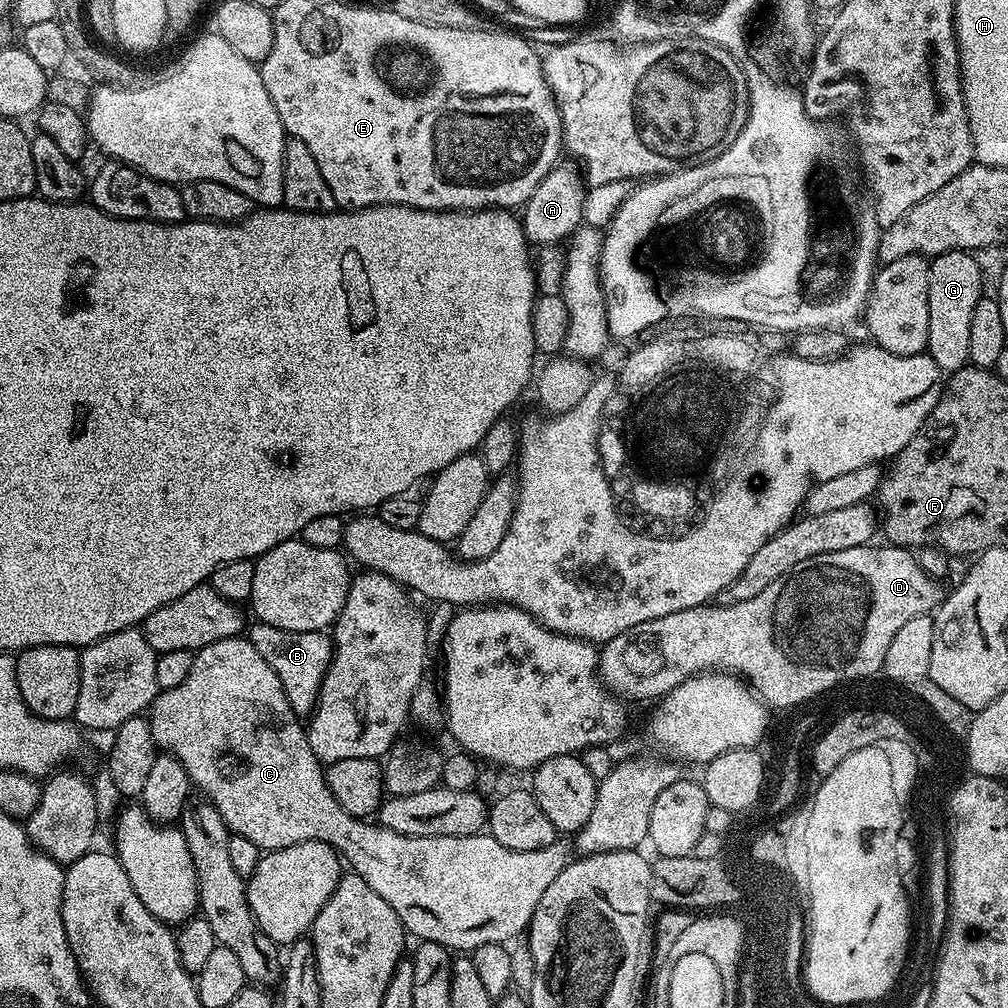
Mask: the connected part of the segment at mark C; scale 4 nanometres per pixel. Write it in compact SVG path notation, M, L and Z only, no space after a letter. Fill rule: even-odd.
M243 635L222 638L210 646L199 649L194 655L194 666L190 666L190 674L183 680L182 686L174 686L174 690L160 692L152 701L146 719L152 728L152 737L157 749L163 750L167 755L178 758L182 762L189 781L195 787L197 784L204 791L201 793L218 810L218 814L222 814L231 835L250 838L250 842L254 842L254 846L258 846L261 850L285 848L307 840L321 840L331 844L346 861L347 867L360 875L388 903L390 910L394 910L394 914L398 914L404 931L409 937L417 936L415 938L417 941L441 944L443 948L456 954L470 954L478 946L503 944L506 938L521 935L532 921L532 915L538 902L542 902L542 894L546 894L546 886L550 886L550 882L554 882L554 878L558 878L558 874L562 874L562 870L574 856L573 845L571 843L563 844L563 839L560 838L542 850L519 852L502 846L502 842L498 842L491 834L407 836L406 834L398 834L389 828L382 828L379 823L369 822L367 819L352 816L346 810L342 810L342 806L338 806L334 794L330 794L330 786L324 777L325 765L314 754L314 750L310 750L308 733L301 717L296 716L290 702L286 702L286 690L282 690L282 682L278 682L278 674L274 674L274 670L270 670L270 662L266 662L266 658L262 658L262 654L258 654L258 650L254 650L252 643Z

